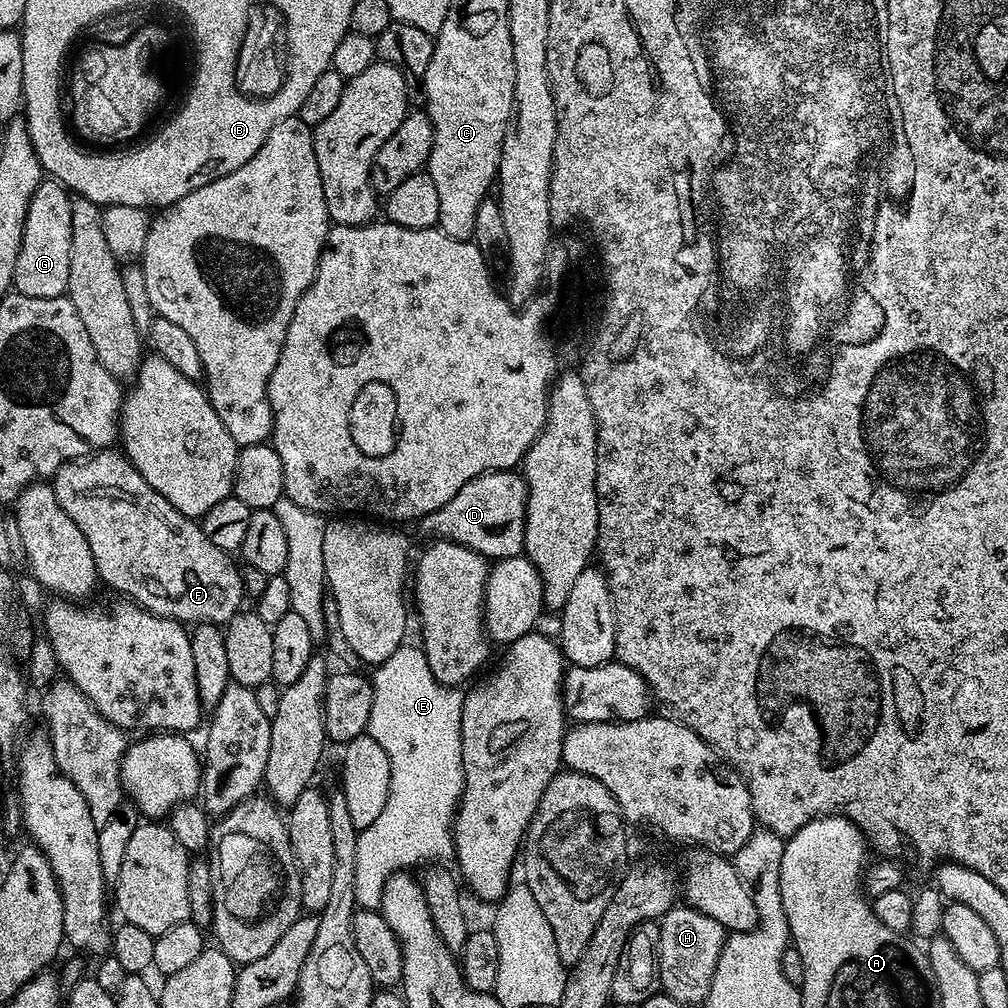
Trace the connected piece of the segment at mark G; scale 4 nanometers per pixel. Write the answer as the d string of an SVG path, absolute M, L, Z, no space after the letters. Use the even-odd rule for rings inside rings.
M45 178L40 181L34 198L30 198L30 210L26 210L26 222L22 234L22 246L18 250L16 269L12 275L15 291L34 298L54 298L65 295L70 278L70 206L72 196L58 180Z

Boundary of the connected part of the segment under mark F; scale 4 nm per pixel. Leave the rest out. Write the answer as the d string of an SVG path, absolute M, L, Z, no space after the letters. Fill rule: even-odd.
M96 450L81 459L66 462L56 471L55 476L51 477L50 483L58 498L58 506L62 506L62 510L66 510L66 514L70 514L74 526L78 526L78 530L82 530L83 536L86 537L86 543L90 546L90 554L94 554L97 577L103 583L105 580L114 591L121 592L124 595L121 597L127 598L131 603L139 604L140 607L154 613L155 616L179 620L185 626L195 626L201 623L224 626L237 612L241 611L243 604L240 603L246 600L244 577L238 566L236 569L236 564L232 561L235 559L229 553L218 550L218 546L214 546L214 542L210 542L210 538L206 538L206 534L193 517L183 516L178 510L174 510L174 506L170 506L170 502L166 502L166 498L162 498L162 494L158 494L158 490L154 490L154 486L150 486L150 482L146 482L146 478L142 478L142 474L138 474L138 470L134 470L134 466L128 461L128 457L124 455L123 451Z

